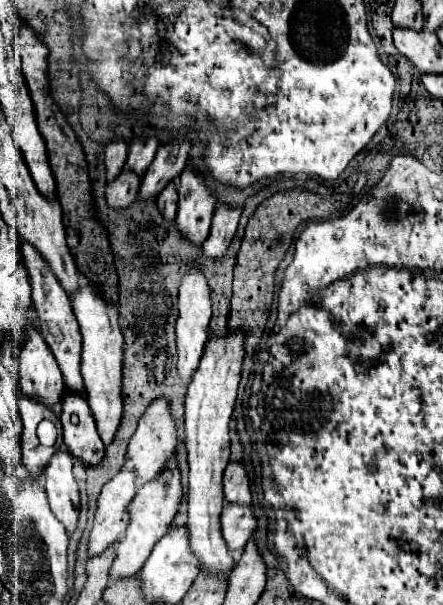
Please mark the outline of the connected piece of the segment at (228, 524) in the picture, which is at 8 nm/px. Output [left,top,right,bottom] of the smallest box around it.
[221,505,257,551]

